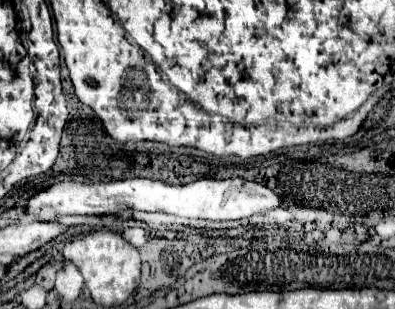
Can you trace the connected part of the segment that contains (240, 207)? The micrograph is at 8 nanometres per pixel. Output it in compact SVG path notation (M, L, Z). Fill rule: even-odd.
M132 178L102 184L82 184L82 182L58 182L40 192L36 192L26 204L24 214L38 218L42 222L68 220L74 216L100 216L100 214L120 214L124 210L144 210L144 212L168 212L184 218L204 218L204 220L238 220L248 218L262 210L274 210L280 206L280 196L258 182L244 178L230 180L196 180L186 186L170 186L156 180Z

